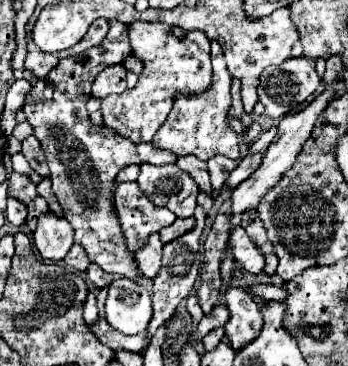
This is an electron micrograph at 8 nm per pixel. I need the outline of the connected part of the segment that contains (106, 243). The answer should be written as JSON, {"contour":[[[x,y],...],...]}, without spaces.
{"contour":[[[111,20],[111,28],[99,46],[59,60],[59,64],[45,78],[37,80],[25,98],[23,110],[45,152],[53,192],[63,208],[63,216],[75,230],[75,242],[81,244],[91,262],[99,264],[105,272],[139,280],[139,268],[135,266],[133,254],[127,252],[127,244],[113,208],[115,178],[119,170],[129,164],[149,162],[155,166],[165,166],[175,164],[177,156],[173,152],[159,150],[153,144],[133,144],[131,140],[115,134],[111,128],[93,126],[85,110],[95,76],[109,64],[121,64],[129,54],[131,46],[127,40],[127,26]]]}

